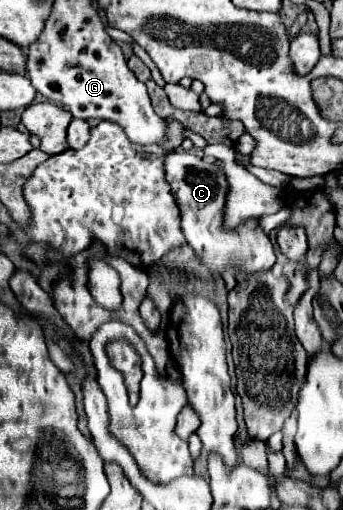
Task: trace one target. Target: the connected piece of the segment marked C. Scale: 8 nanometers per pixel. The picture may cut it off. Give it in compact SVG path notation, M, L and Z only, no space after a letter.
M178 150L164 158L164 172L182 214L182 232L186 236L186 242L196 250L202 264L212 274L222 274L228 266L240 268L246 274L272 268L272 264L276 262L274 248L268 236L258 228L258 220L252 218L232 232L222 230L224 198L228 192L228 182L222 168L218 168L216 164L208 164L190 152Z

